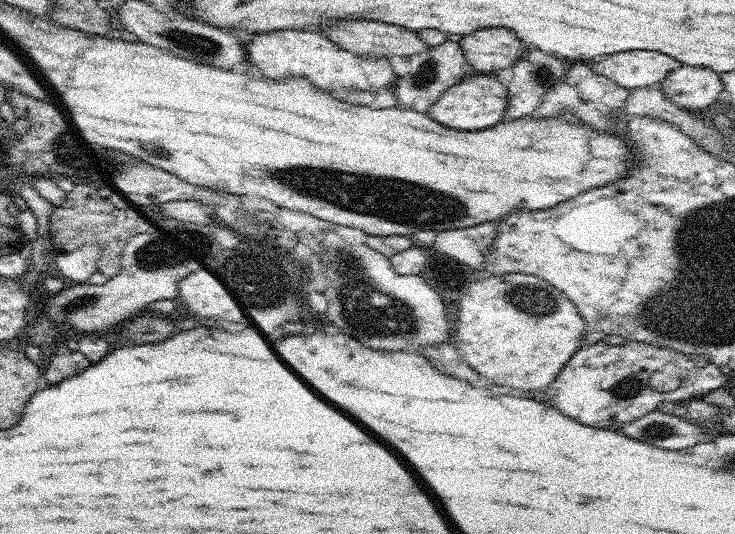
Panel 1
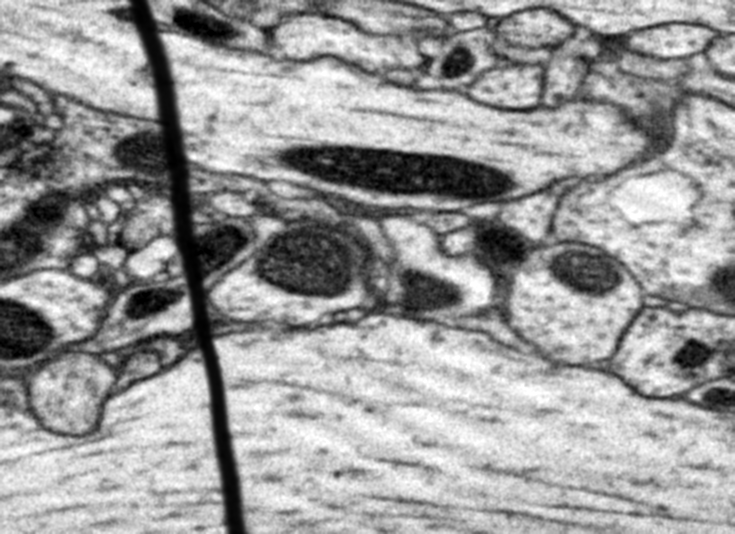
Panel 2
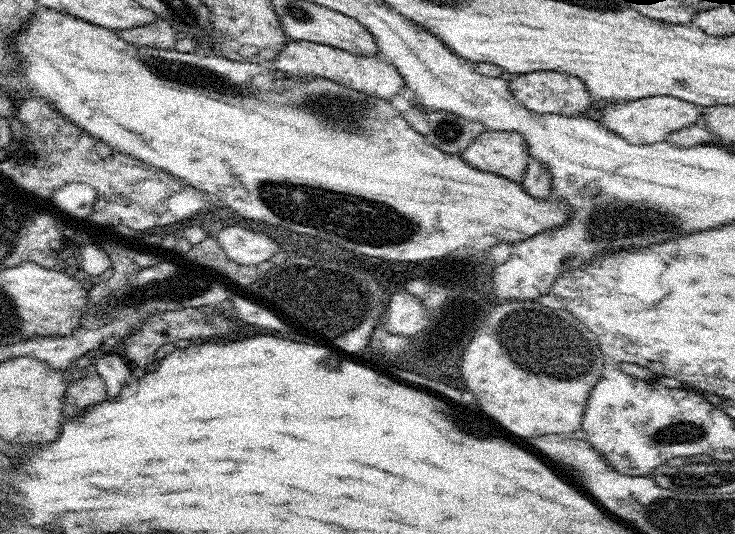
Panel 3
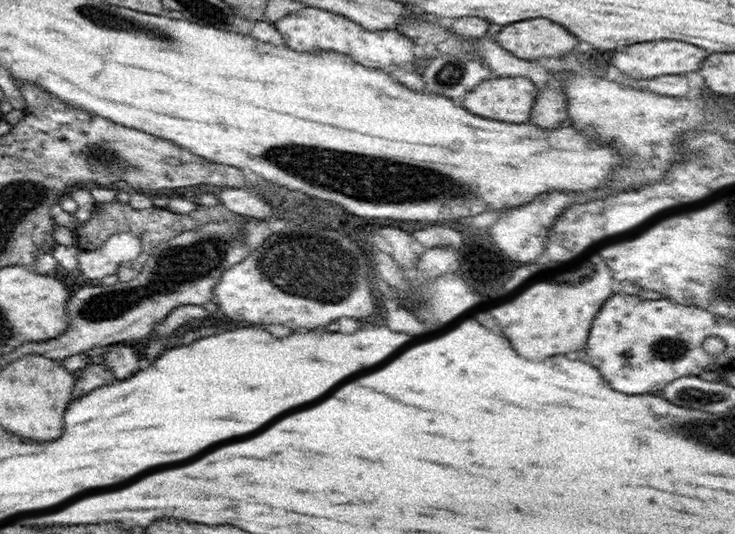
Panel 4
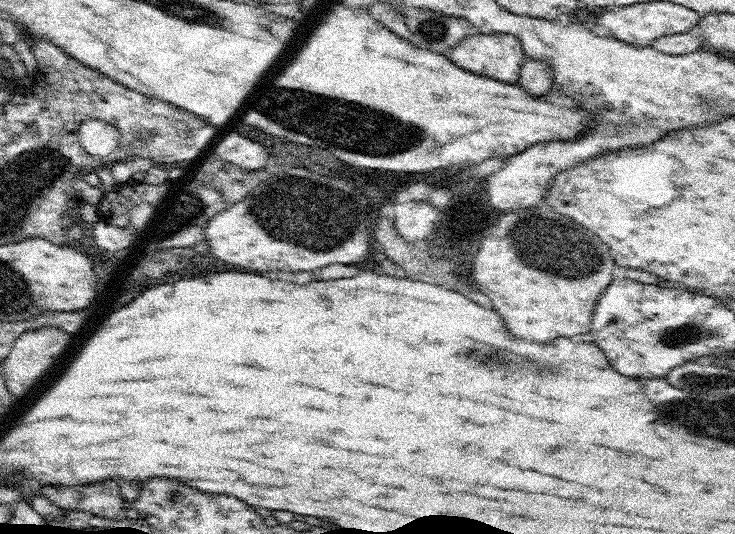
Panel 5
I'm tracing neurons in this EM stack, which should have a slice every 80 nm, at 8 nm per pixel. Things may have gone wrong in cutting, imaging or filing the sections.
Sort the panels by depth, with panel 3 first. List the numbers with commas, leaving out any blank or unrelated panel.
3, 5, 4, 2, 1

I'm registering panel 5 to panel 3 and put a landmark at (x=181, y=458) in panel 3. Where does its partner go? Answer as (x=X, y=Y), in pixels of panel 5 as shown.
(x=174, y=393)

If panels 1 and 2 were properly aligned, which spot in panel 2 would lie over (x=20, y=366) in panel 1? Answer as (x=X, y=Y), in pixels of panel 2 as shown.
(x=92, y=367)

